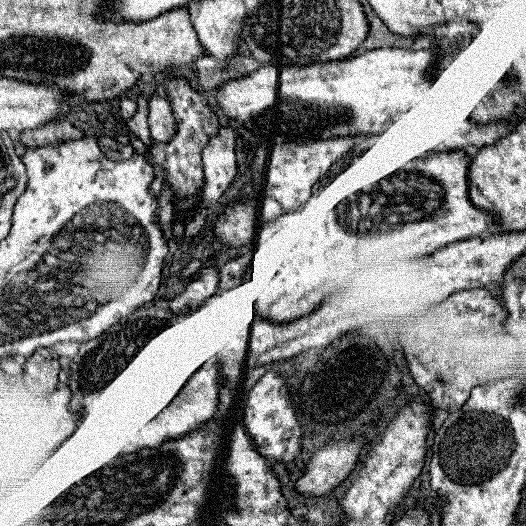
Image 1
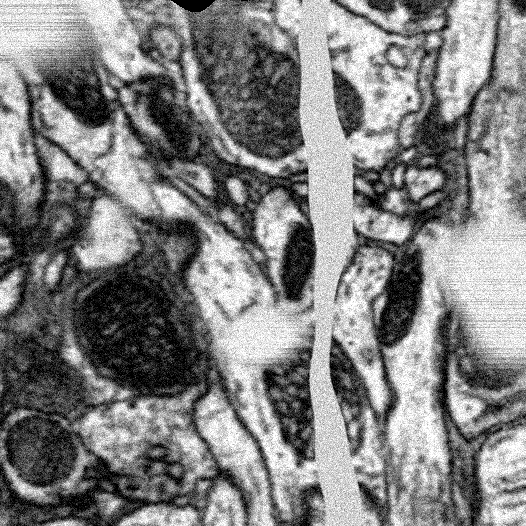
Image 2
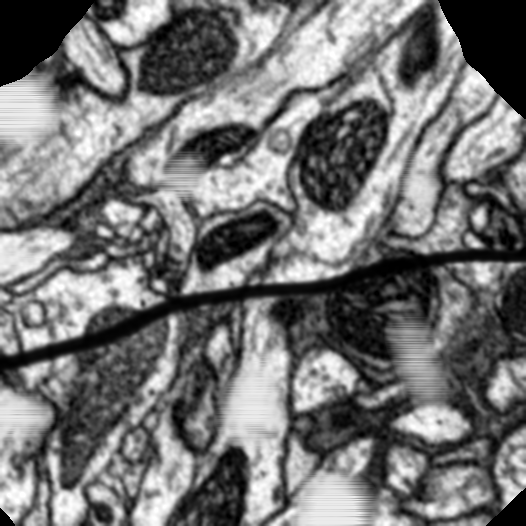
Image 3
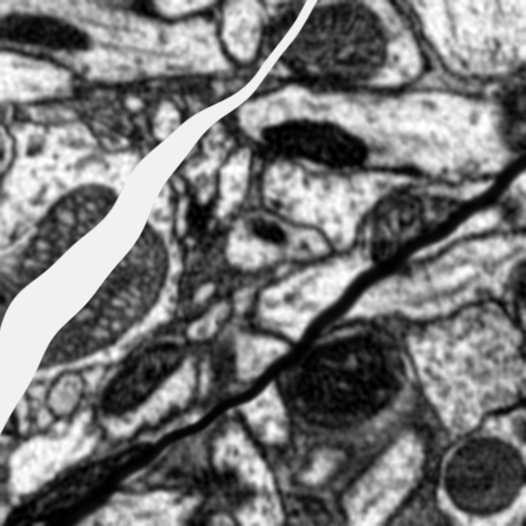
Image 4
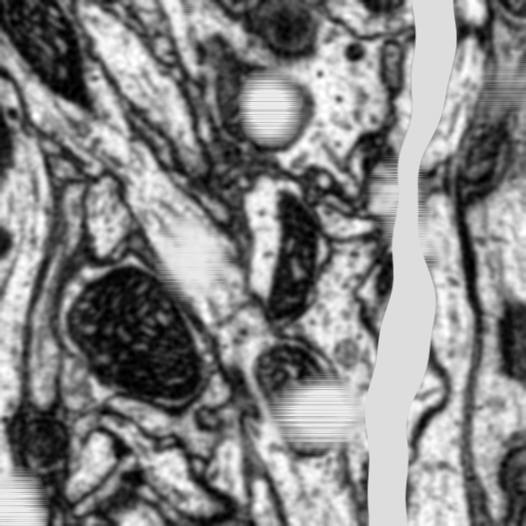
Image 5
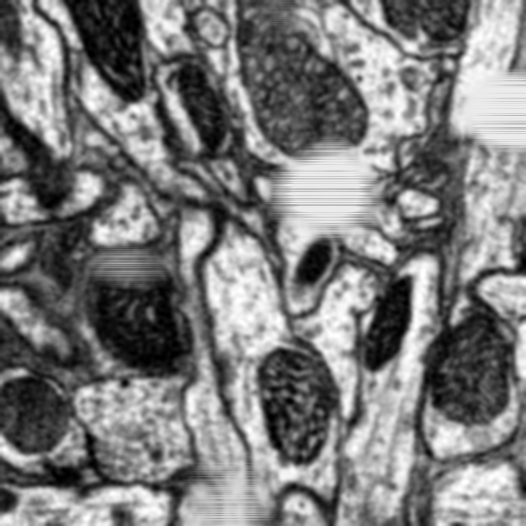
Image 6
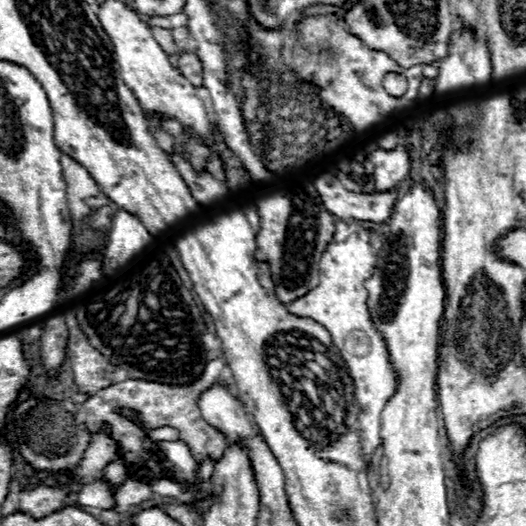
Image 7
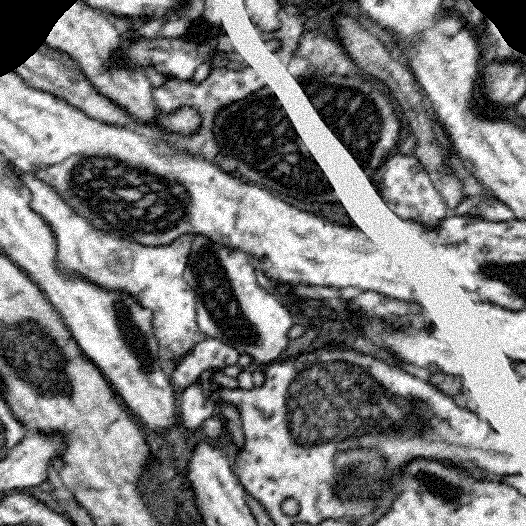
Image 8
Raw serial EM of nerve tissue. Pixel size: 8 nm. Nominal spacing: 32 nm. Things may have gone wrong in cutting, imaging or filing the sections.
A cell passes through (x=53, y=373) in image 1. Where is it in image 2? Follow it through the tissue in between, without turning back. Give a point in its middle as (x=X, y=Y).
(x=169, y=43)

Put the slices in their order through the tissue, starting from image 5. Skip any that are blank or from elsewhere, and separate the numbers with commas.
5, 8, 7, 3, 2, 6, 4, 1

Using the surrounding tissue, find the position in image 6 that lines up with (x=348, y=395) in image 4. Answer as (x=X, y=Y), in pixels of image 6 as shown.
(x=119, y=311)

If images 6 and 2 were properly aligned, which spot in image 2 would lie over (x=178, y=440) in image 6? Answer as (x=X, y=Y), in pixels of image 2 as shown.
(x=196, y=452)

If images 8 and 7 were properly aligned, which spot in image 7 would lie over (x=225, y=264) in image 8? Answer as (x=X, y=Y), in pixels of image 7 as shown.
(x=277, y=262)

